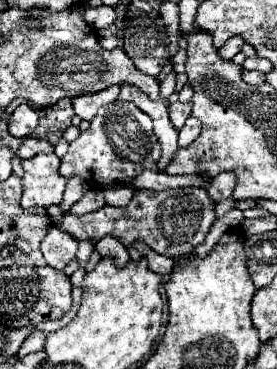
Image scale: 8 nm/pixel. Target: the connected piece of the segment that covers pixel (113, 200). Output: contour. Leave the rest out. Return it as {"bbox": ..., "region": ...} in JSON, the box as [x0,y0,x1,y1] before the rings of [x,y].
{"bbox":[102,184,134,206],"region":[[[118,184],[118,186],[106,186],[106,190],[102,190],[102,194],[104,194],[106,204],[110,204],[110,206],[126,206],[130,202],[134,190],[128,188],[128,186]]]}

